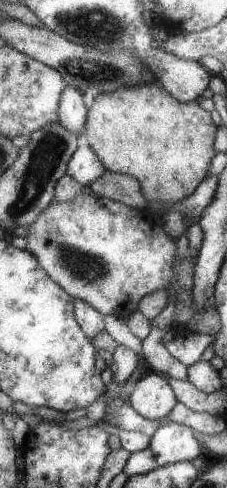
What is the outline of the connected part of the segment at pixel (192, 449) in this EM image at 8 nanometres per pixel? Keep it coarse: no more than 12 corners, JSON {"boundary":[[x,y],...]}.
{"boundary":[[162,423],[151,437],[161,466],[204,453],[196,430]]}

